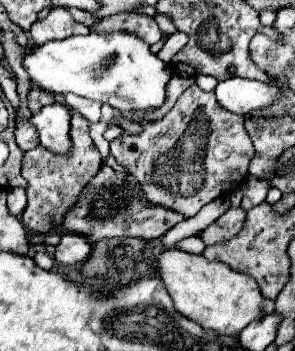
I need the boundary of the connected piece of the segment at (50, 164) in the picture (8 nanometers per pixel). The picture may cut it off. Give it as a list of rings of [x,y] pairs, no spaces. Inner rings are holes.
[[[73,114],[71,118],[71,140],[73,140],[73,152],[71,156],[55,156],[51,152],[45,152],[43,146],[37,146],[29,150],[23,158],[23,178],[27,180],[27,206],[23,210],[23,224],[31,232],[49,234],[55,230],[63,216],[71,206],[75,206],[79,192],[85,188],[85,184],[91,182],[95,172],[101,166],[99,150],[95,148],[87,120],[81,114]],[[47,156],[47,158],[45,158]]]

